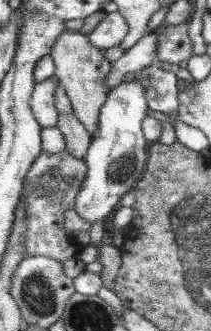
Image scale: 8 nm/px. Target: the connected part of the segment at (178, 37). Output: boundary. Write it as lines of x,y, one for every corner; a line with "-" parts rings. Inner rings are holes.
162,23
159,39
159,61
166,61
173,66
182,61
189,61
195,55
194,42
189,34
190,24
172,25

